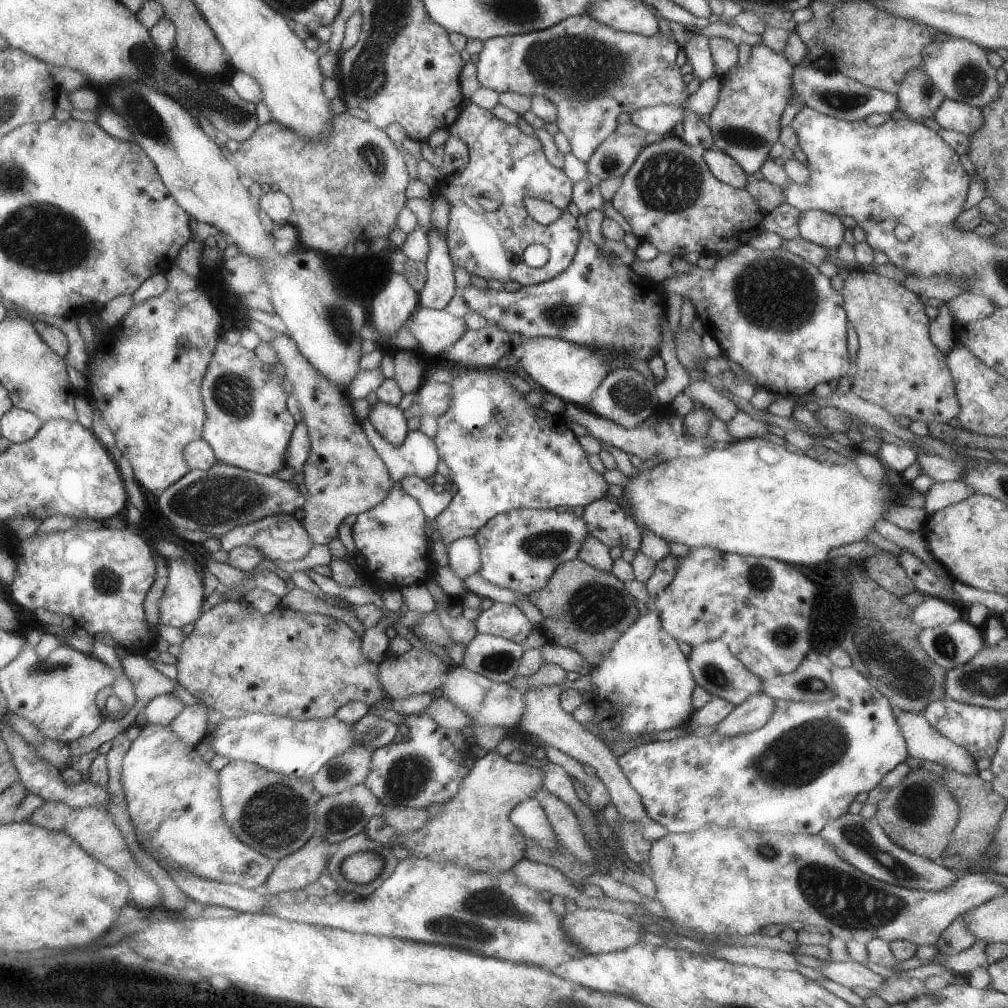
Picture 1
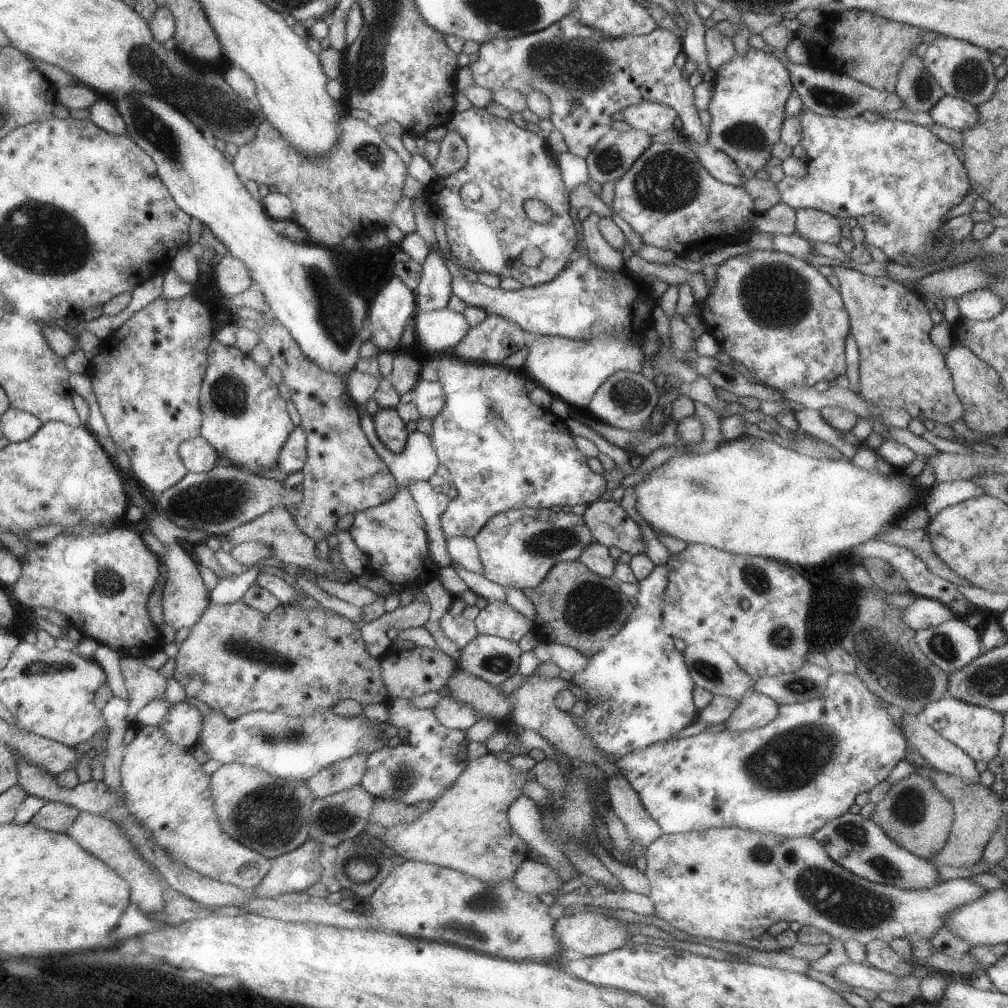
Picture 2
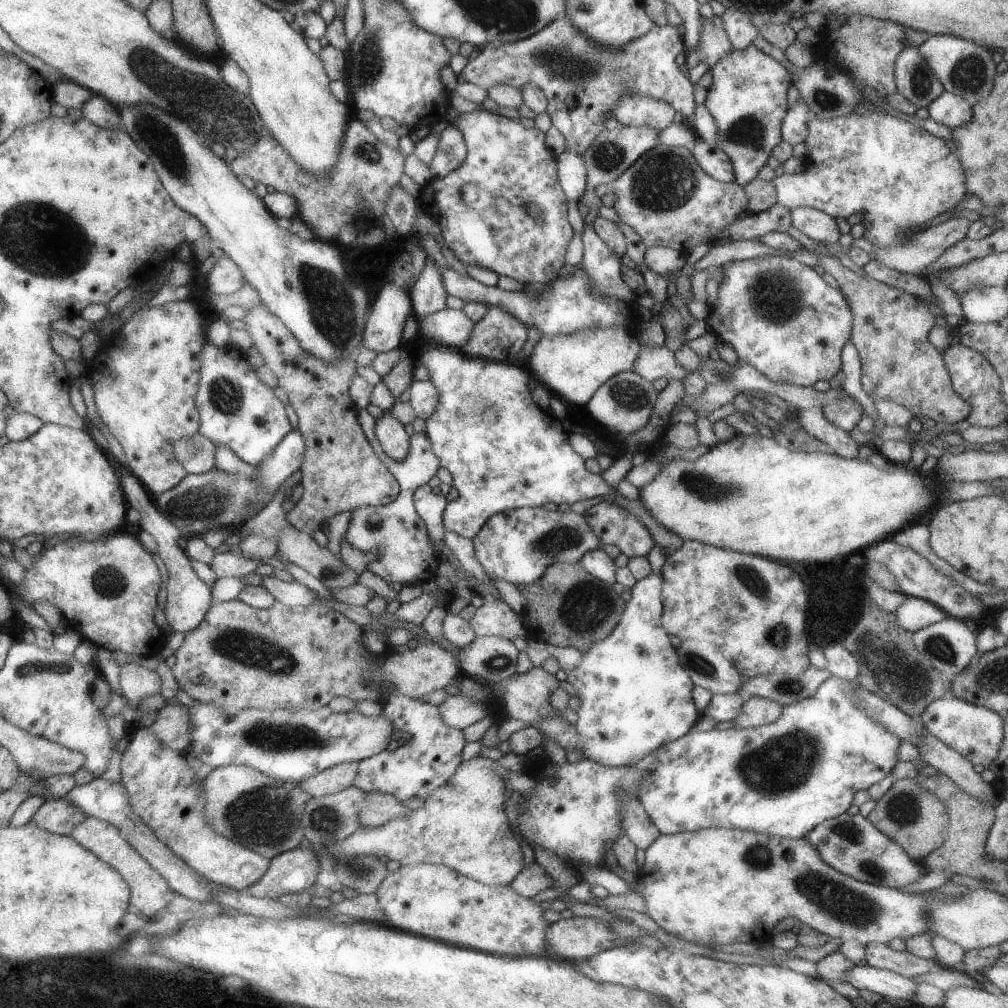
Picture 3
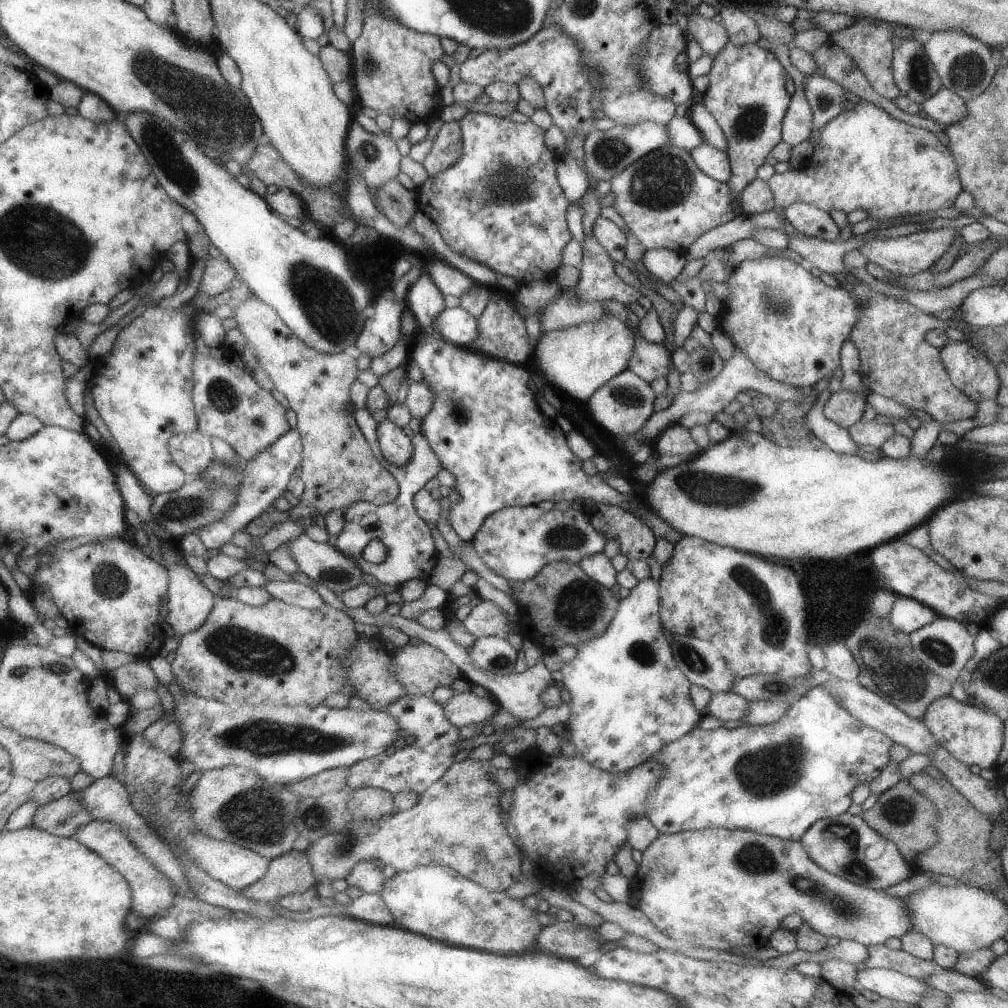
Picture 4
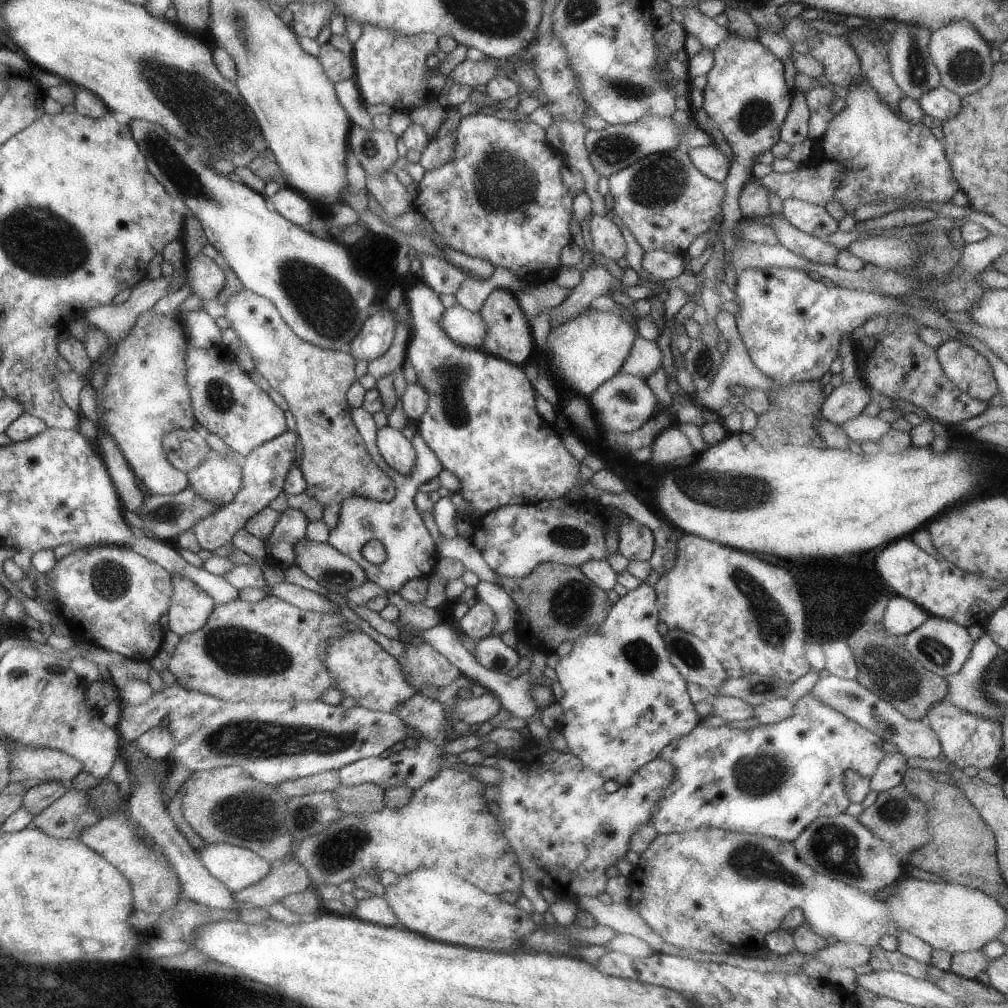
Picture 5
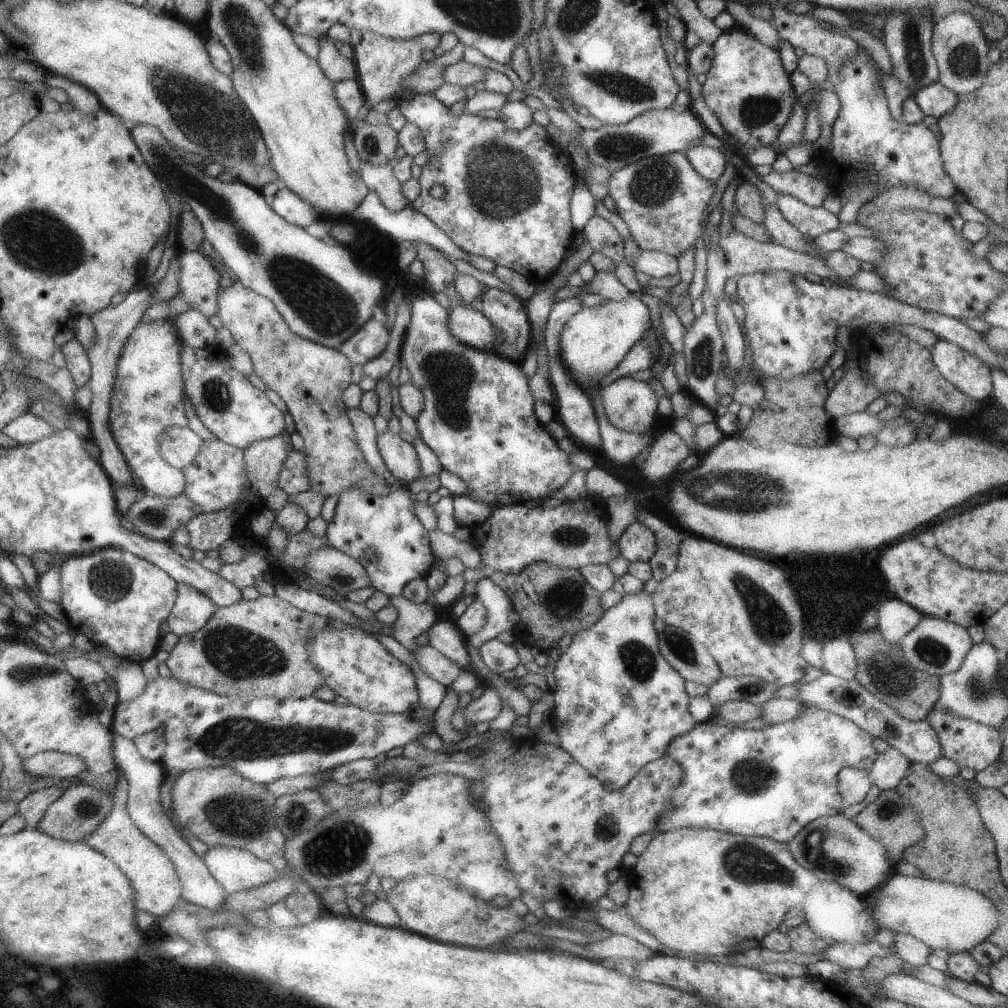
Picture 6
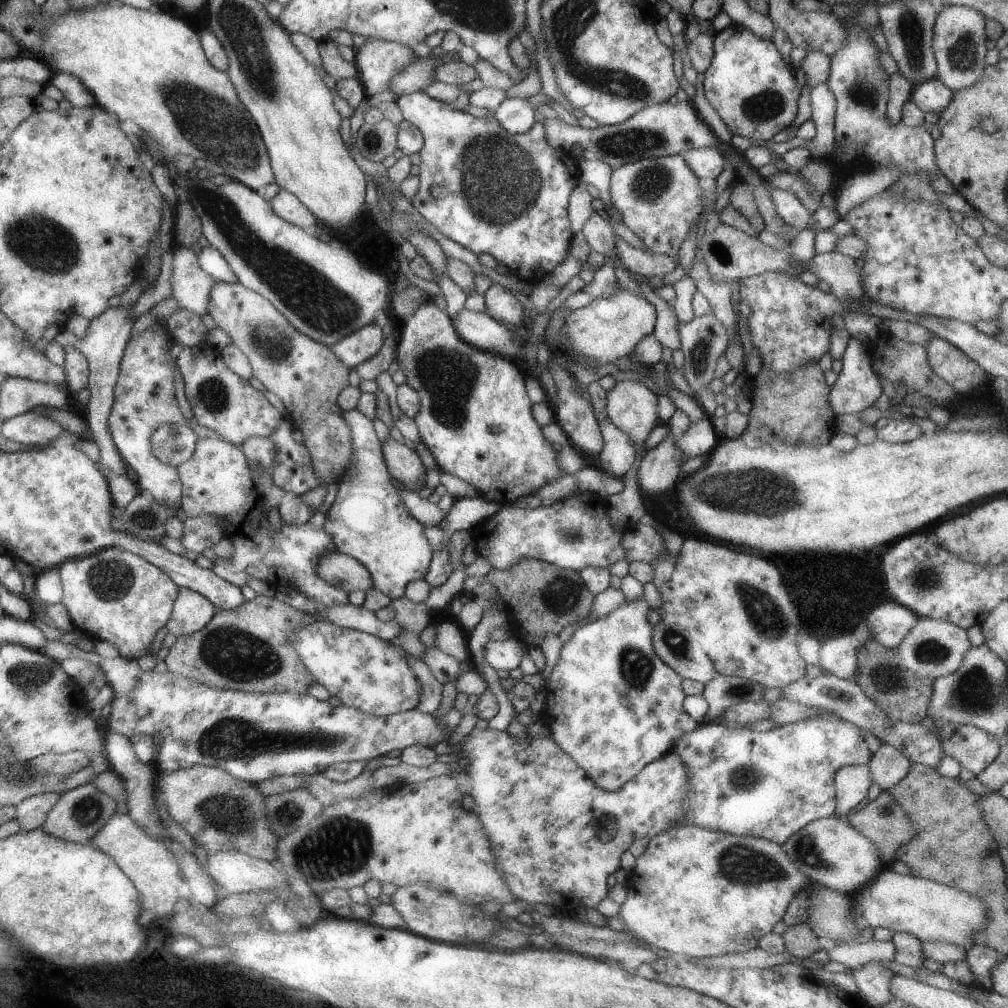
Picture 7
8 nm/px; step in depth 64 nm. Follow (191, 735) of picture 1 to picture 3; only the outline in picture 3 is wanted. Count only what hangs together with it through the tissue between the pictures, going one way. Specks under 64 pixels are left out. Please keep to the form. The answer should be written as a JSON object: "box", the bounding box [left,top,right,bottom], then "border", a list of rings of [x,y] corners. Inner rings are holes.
{"box":[150,702,191,753],"border":[[[177,702],[165,705],[159,710],[156,722],[150,727],[161,740],[172,750],[185,753],[191,744],[191,714],[189,707]]]}

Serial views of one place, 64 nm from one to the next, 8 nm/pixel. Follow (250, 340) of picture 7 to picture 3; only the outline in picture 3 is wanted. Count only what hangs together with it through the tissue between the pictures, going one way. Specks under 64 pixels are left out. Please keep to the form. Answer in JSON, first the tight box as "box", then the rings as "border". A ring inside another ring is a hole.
{"box":[243,304,400,535],"border":[[[264,304],[259,307],[254,307],[253,309],[248,309],[246,317],[243,321],[246,322],[246,329],[250,335],[252,335],[252,340],[254,346],[258,348],[259,352],[262,354],[265,360],[265,366],[267,366],[274,374],[278,377],[279,384],[278,386],[282,387],[289,396],[289,404],[297,412],[299,418],[299,431],[304,435],[305,438],[305,455],[303,458],[303,463],[300,468],[302,472],[302,484],[304,488],[303,496],[295,504],[293,510],[287,514],[287,519],[290,521],[290,524],[293,524],[294,528],[297,528],[300,532],[313,535],[316,531],[322,529],[322,524],[328,522],[333,516],[340,514],[344,511],[353,511],[358,507],[363,507],[366,505],[372,505],[373,507],[378,507],[380,505],[390,504],[400,492],[400,487],[394,475],[390,472],[390,469],[382,462],[382,459],[375,453],[371,442],[366,438],[360,423],[358,422],[357,407],[354,405],[352,397],[349,393],[350,383],[354,373],[357,372],[357,364],[352,359],[340,359],[339,361],[331,361],[327,363],[326,361],[320,360],[311,354],[308,354],[298,342],[298,339],[288,330],[288,327],[278,318],[275,314],[272,314],[268,310],[268,307]]]}

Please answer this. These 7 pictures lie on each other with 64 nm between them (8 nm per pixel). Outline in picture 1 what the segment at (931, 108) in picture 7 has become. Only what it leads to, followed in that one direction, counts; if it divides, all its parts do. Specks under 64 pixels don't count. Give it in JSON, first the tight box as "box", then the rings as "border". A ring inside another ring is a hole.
{"box":[935,99,985,136],"border":[[[946,99],[936,110],[935,120],[943,129],[970,136],[980,130],[985,118],[981,108]]]}

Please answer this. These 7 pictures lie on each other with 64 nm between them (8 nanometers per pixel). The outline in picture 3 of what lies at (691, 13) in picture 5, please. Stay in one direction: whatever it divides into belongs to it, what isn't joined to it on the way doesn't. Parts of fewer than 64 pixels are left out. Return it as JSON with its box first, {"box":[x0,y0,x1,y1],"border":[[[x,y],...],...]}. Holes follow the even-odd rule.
{"box":[699,19,734,69],"border":[[[703,19],[699,43],[703,59],[708,63],[710,69],[734,50],[724,27],[722,25],[714,25],[708,19]]]}

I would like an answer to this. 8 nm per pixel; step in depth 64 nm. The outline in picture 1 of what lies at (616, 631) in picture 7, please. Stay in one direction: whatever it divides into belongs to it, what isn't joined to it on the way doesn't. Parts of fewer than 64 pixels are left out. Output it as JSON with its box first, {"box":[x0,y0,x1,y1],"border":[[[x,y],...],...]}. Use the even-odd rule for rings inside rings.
{"box":[588,553,697,748],"border":[[[670,553],[668,556],[666,556],[666,558],[662,558],[662,560],[655,562],[656,566],[654,574],[651,576],[651,579],[648,580],[647,583],[645,583],[648,589],[648,593],[650,595],[648,603],[645,603],[648,608],[647,614],[640,615],[637,618],[637,621],[630,628],[628,628],[628,630],[615,642],[610,654],[604,657],[603,660],[598,664],[598,666],[596,666],[596,668],[592,668],[591,672],[588,674],[591,676],[592,682],[594,684],[594,689],[592,690],[592,693],[594,694],[593,704],[596,707],[596,717],[593,722],[595,724],[598,724],[600,730],[603,730],[602,734],[600,735],[600,738],[610,748],[611,746],[607,743],[607,741],[612,740],[613,738],[640,738],[640,736],[642,736],[642,732],[660,732],[660,730],[668,730],[669,728],[682,728],[689,726],[690,718],[693,715],[693,712],[695,711],[692,706],[692,695],[693,690],[696,688],[697,682],[694,680],[692,671],[690,670],[689,658],[686,658],[686,656],[682,653],[680,647],[678,647],[678,641],[673,636],[670,636],[668,632],[663,629],[663,626],[661,625],[659,609],[655,605],[656,597],[660,595],[660,592],[662,592],[662,590],[667,588],[667,586],[672,582],[672,580],[674,580],[674,577],[676,576],[677,560],[678,557]]]}

